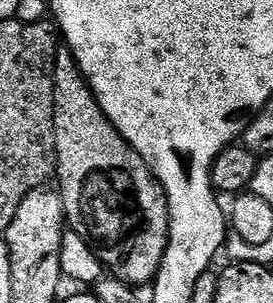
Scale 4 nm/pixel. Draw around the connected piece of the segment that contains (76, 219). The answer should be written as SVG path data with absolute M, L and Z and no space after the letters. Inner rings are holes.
M68 47L58 48L55 63L55 151L57 152L56 184L65 208L68 228L93 248L102 266L126 285L148 286L161 269L169 246L169 201L149 164L123 139L107 119L94 95L89 80L77 66Z

